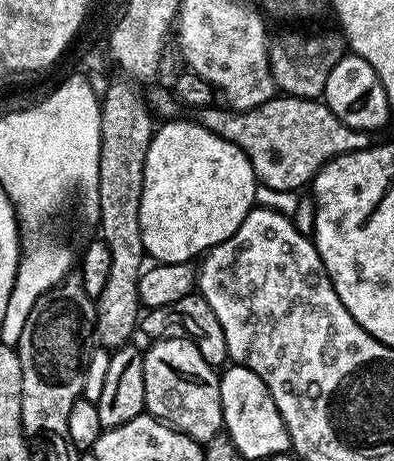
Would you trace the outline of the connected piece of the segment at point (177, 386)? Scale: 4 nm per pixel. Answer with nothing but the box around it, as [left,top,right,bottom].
[143,335,223,443]

